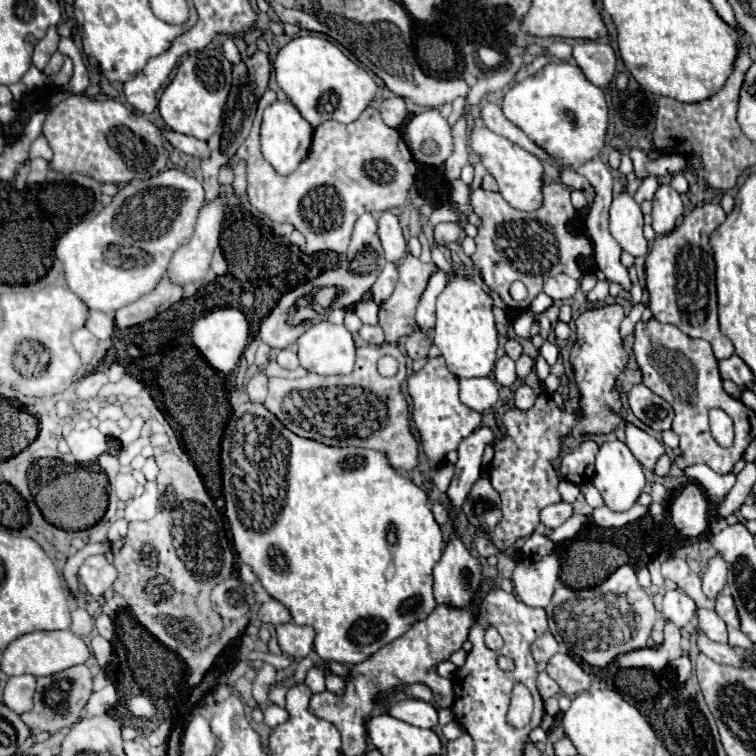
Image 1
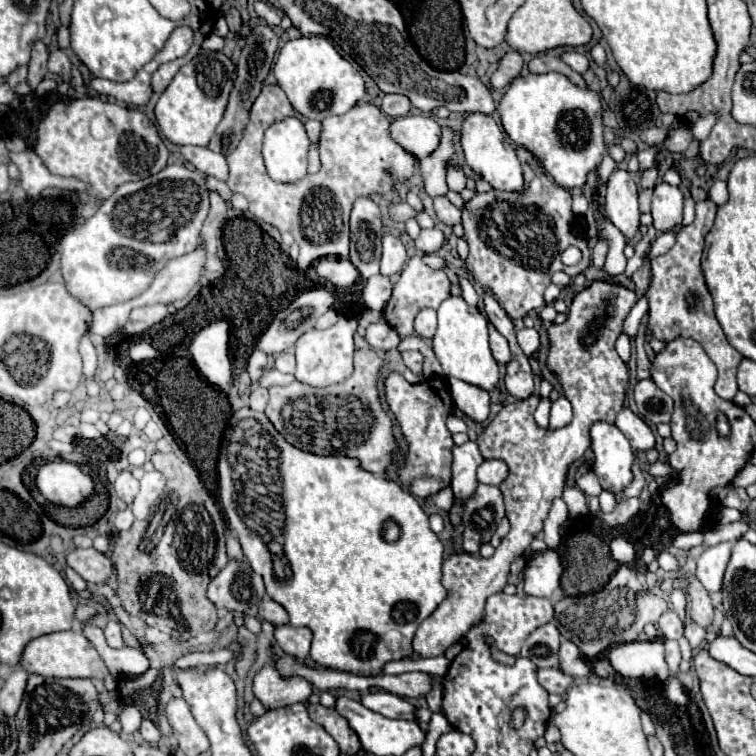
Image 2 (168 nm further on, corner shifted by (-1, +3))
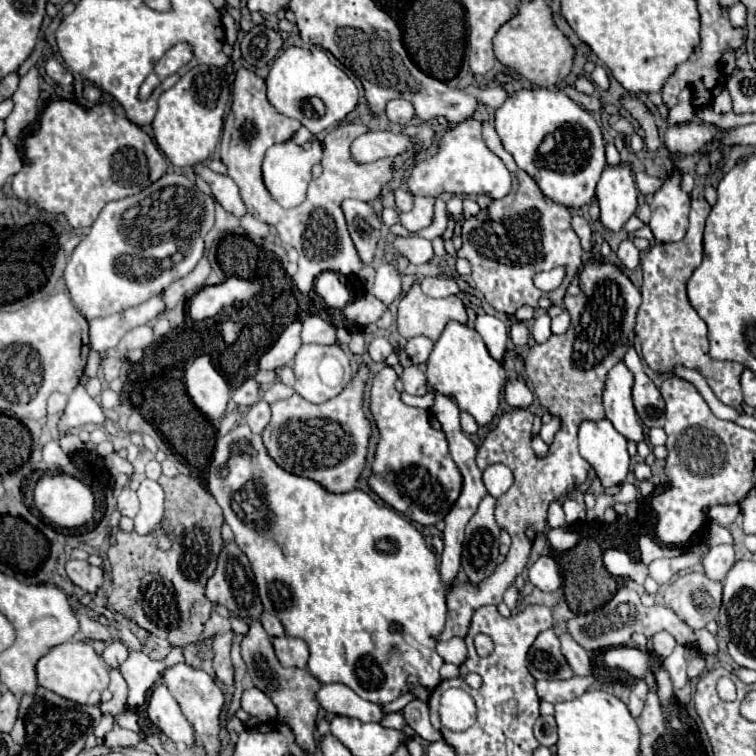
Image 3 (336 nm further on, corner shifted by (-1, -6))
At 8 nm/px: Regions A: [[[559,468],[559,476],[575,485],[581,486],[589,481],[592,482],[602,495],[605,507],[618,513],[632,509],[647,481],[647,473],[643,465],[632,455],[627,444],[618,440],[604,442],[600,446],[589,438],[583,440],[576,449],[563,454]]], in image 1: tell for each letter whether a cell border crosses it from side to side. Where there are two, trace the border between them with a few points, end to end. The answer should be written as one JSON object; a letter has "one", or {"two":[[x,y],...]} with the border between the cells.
{"A":{"two":[[599,446],[594,457],[594,474],[590,481]]}}

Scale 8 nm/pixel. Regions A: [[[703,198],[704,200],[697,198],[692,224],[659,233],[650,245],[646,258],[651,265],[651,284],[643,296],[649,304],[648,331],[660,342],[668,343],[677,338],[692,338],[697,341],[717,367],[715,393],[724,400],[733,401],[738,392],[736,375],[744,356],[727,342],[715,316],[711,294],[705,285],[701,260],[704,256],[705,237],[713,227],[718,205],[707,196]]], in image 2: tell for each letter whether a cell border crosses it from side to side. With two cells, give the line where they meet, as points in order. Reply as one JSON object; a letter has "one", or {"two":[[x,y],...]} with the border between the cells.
{"A":{"two":[[676,229],[673,245],[664,253],[649,259]]}}

